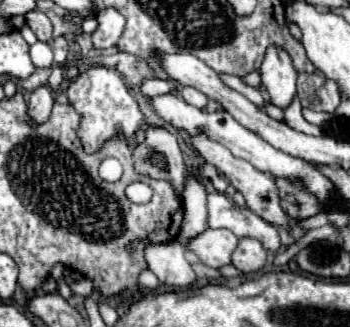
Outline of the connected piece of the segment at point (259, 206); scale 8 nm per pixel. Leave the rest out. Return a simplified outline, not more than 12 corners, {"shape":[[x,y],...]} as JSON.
{"shape":[[203,132],[195,150],[265,222],[289,230],[275,180]]}

